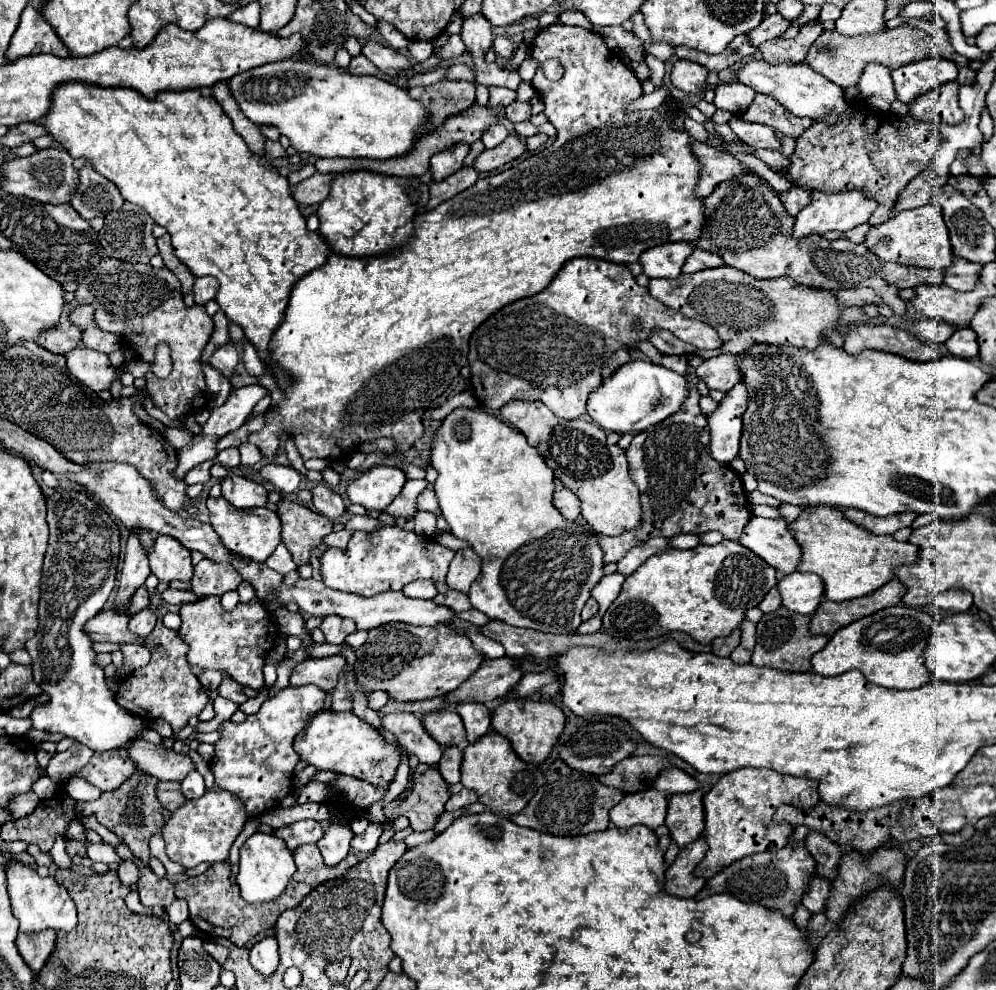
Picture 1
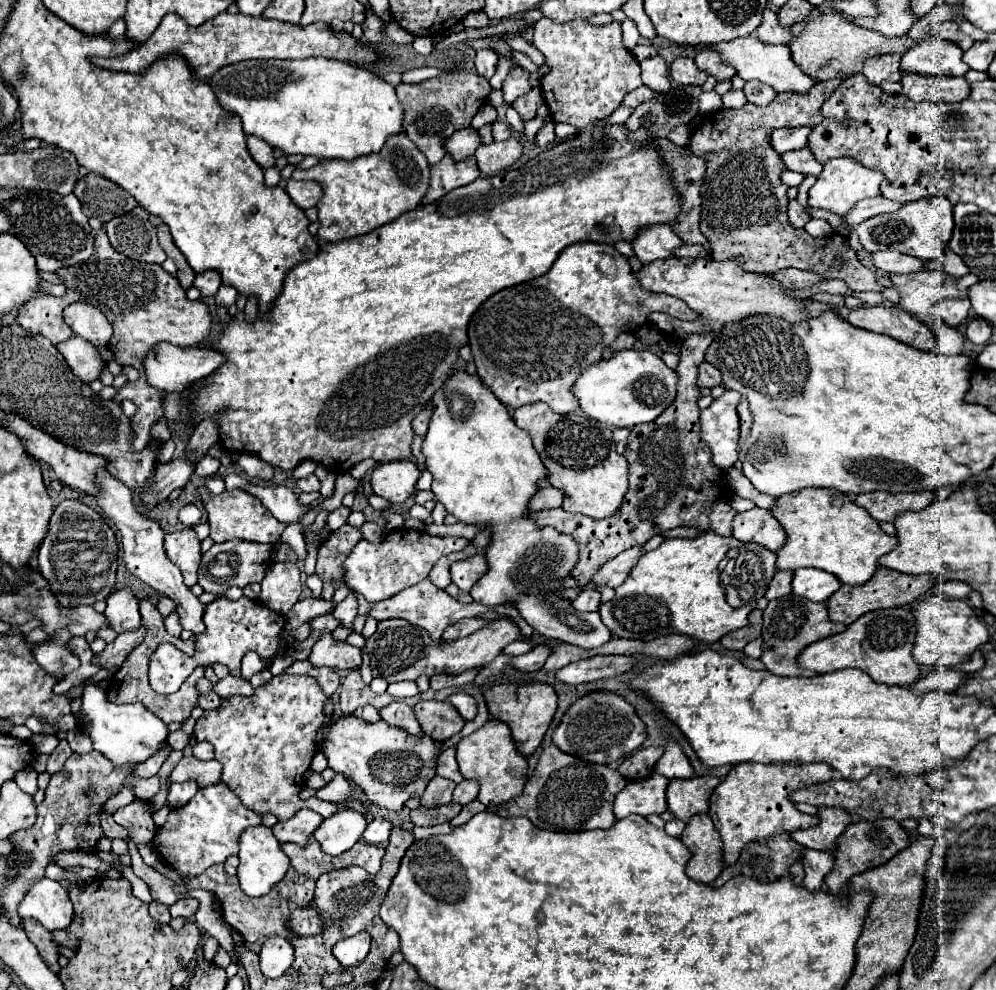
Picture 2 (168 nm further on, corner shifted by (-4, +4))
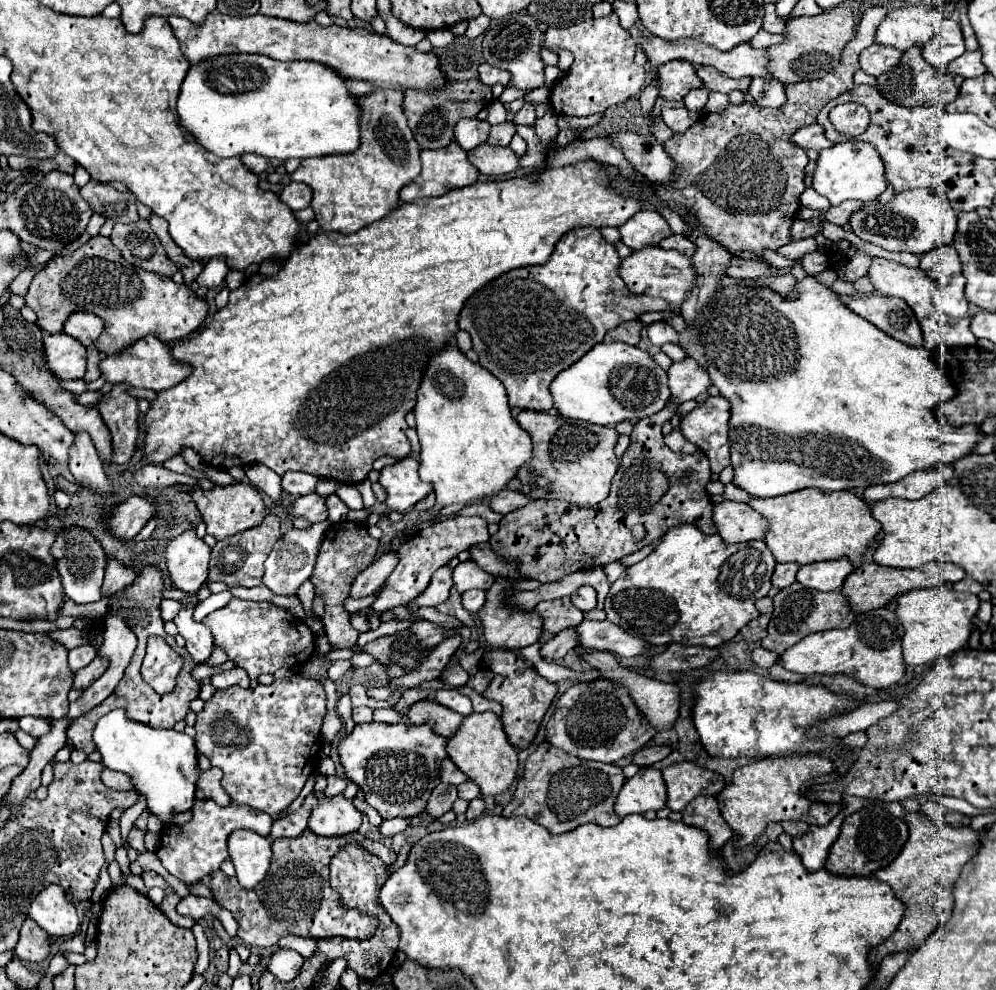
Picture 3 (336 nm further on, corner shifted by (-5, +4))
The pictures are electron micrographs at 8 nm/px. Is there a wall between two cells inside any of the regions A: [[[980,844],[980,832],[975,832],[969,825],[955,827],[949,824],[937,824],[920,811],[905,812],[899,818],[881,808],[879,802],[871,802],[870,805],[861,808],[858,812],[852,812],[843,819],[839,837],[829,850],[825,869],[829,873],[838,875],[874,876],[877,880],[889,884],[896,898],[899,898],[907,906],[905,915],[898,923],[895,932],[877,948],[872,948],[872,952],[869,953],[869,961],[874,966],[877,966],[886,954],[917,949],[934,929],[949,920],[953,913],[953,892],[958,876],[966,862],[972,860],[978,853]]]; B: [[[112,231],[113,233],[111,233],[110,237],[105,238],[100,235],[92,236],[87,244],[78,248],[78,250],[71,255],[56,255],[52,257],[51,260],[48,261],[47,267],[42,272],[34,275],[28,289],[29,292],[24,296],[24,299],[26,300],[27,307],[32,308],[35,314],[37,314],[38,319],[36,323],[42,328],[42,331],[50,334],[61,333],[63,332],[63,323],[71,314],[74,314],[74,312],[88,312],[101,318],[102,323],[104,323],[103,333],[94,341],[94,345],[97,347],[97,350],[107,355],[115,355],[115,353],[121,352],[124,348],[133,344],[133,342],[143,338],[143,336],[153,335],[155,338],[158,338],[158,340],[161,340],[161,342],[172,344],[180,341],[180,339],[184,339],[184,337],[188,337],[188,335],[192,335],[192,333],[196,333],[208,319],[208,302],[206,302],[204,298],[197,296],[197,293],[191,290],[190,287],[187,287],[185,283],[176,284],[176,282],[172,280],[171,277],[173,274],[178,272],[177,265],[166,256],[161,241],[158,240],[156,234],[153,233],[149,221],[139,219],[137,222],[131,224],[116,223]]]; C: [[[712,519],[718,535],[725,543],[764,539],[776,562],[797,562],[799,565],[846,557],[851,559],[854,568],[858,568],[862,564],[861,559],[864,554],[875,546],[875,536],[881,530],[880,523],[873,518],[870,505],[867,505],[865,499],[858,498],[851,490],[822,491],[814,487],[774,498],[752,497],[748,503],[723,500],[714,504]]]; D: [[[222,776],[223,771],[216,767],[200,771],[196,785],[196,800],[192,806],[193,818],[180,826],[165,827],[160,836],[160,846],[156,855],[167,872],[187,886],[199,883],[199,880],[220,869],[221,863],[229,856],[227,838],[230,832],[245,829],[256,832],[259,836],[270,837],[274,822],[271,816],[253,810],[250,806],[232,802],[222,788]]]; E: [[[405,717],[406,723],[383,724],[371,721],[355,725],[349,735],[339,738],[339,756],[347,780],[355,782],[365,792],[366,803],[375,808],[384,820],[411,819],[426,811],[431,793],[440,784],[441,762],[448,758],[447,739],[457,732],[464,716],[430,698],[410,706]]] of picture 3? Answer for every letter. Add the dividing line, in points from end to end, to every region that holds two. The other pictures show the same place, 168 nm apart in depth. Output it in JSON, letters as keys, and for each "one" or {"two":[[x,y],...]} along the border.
{"A":{"two":[[903,816],[908,828],[908,836],[902,849],[887,865],[878,870],[874,875]]},"B":{"two":[[110,237],[110,240],[125,260],[143,269],[170,277]]},"C":{"two":[[748,502],[767,523],[764,538]]},"D":{"two":[[196,800],[212,799],[221,806],[227,805],[231,800]]},"E":{"two":[[407,722],[413,724],[426,722],[436,733],[446,739]]}}

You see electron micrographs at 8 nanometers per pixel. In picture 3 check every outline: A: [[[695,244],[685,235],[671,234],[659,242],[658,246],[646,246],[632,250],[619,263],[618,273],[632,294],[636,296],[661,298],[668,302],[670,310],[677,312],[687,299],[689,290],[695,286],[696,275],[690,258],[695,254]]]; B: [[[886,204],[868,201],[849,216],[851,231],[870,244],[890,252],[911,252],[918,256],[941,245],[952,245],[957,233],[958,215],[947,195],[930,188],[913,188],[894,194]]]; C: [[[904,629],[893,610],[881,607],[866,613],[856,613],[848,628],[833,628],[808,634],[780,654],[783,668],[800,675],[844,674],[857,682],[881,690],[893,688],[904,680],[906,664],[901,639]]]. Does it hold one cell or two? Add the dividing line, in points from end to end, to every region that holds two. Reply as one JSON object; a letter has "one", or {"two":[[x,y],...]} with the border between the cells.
{"A":{"two":[[658,246],[664,249],[678,250],[689,258]]},"B":"one","C":"one"}

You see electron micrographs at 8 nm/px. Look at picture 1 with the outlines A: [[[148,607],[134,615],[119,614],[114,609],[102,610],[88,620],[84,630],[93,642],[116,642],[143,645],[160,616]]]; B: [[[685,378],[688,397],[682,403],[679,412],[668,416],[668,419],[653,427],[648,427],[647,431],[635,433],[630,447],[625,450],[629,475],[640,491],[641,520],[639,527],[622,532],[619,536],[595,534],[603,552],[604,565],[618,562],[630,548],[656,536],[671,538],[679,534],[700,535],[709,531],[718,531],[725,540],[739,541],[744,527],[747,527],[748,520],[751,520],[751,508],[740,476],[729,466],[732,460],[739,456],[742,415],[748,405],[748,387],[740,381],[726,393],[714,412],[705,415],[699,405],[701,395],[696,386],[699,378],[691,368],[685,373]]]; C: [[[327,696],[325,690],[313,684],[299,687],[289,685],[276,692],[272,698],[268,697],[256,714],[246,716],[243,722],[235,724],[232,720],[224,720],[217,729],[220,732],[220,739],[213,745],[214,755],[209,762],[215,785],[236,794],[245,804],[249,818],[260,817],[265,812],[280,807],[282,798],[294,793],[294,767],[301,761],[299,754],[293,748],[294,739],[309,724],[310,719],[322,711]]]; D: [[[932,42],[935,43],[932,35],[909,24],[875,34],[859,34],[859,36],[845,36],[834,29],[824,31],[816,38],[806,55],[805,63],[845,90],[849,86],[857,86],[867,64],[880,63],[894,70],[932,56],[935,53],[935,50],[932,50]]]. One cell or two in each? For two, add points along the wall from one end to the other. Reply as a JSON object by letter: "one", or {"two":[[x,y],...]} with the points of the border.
{"A":{"two":[[131,616],[127,623],[127,628],[134,635],[145,638]]},"B":{"two":[[706,415],[705,420],[709,432],[711,457],[720,463],[728,465]]},"C":"one","D":"one"}

